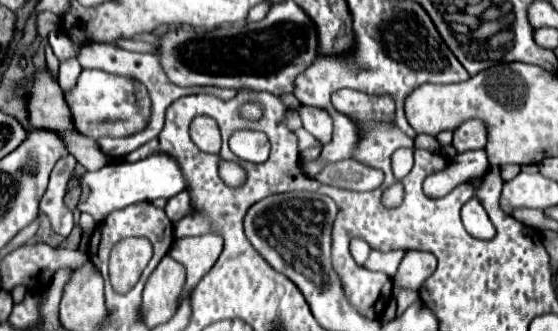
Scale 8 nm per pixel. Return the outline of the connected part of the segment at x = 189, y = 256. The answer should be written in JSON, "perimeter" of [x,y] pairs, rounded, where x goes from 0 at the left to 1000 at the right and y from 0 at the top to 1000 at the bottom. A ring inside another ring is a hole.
{"perimeter":[[[371,701],[364,713],[339,713],[310,731],[303,773],[324,792],[335,816],[335,846],[317,918],[324,918],[353,864],[353,852],[375,822],[375,761],[400,761],[400,719],[385,701]]]}

